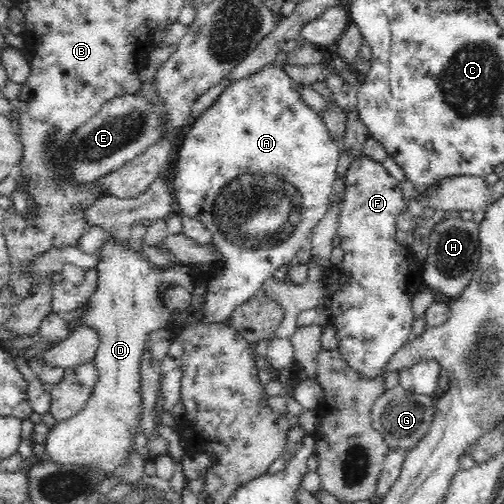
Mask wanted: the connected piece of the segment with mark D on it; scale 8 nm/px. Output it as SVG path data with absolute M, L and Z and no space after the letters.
M108 233L108 240L106 243L103 244L98 250L97 254L100 256L100 261L95 266L96 272L97 272L97 283L96 283L96 290L94 291L94 294L89 298L89 303L84 307L84 312L79 316L77 319L81 318L83 320L82 325L90 326L96 331L98 331L99 336L99 348L97 349L96 357L94 358L93 362L96 366L96 369L98 370L98 383L96 384L96 387L94 388L94 393L92 394L92 397L88 398L87 406L80 412L76 413L75 416L72 419L69 419L65 422L57 422L54 428L49 432L49 435L47 437L47 442L45 444L45 454L46 458L62 465L74 465L74 466L86 466L90 467L90 469L98 469L98 471L103 474L104 480L112 480L116 474L118 474L117 470L122 466L125 465L125 460L129 457L129 454L134 449L140 449L140 448L133 448L133 436L135 435L135 432L138 431L138 428L141 428L141 416L142 416L142 396L140 395L141 392L141 374L140 374L140 362L142 358L142 354L144 350L146 349L146 345L148 342L149 335L153 333L156 330L160 330L160 328L167 327L167 322L171 318L172 312L168 310L164 305L162 305L162 302L160 302L160 298L158 298L158 288L162 286L162 284L170 284L172 286L180 285L184 287L184 289L188 290L191 294L194 291L195 285L194 285L194 269L186 263L179 263L176 262L174 266L172 266L172 269L170 270L164 270L160 271L158 269L158 265L152 263L151 261L148 261L147 257L142 257L140 251L136 251L134 248L130 247L130 244L128 243L128 240L122 241L122 239L118 239L118 237L114 237L112 233Z

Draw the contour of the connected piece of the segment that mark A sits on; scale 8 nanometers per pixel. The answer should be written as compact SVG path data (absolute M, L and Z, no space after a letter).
M276 65L264 66L262 70L257 71L250 77L242 78L230 83L219 96L198 118L195 118L190 126L190 130L184 135L182 145L178 149L178 159L174 161L170 168L170 185L173 188L173 197L176 202L176 213L180 215L195 218L204 224L204 226L212 233L213 246L217 248L224 257L224 266L222 270L216 272L212 278L208 280L207 294L205 296L205 304L200 309L200 313L195 320L197 322L224 322L234 312L237 306L249 301L256 294L261 294L260 288L266 280L273 278L274 272L280 266L293 262L296 259L296 252L302 250L306 240L312 234L313 228L317 222L325 215L329 207L329 198L332 194L333 184L335 183L338 166L338 158L340 156L340 145L334 141L330 134L326 123L302 98L300 97L300 84L288 73L283 67Z

